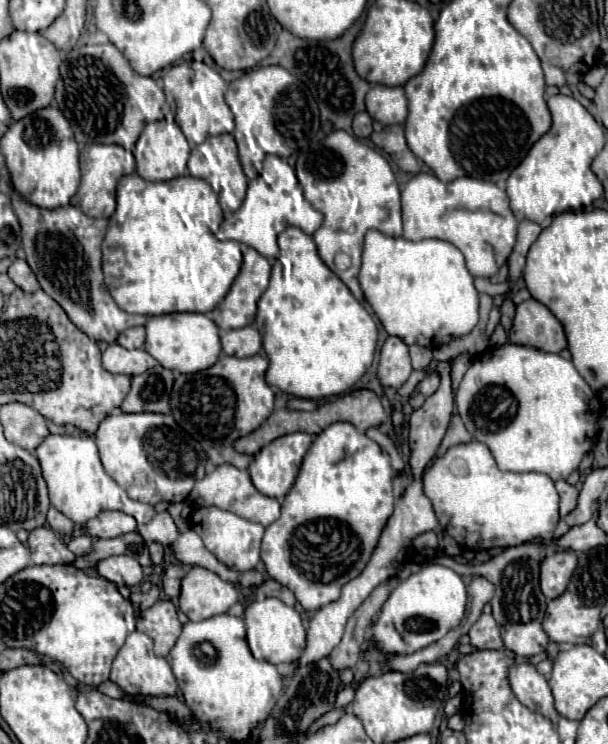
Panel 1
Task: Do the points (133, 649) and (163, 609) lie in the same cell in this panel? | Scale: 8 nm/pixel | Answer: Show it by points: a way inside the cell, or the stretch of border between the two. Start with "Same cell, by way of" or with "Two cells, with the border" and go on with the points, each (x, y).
Two cells, with the border (135, 629), (148, 634), (152, 638), (153, 645), (155, 646), (154, 652), (158, 656), (168, 658)

